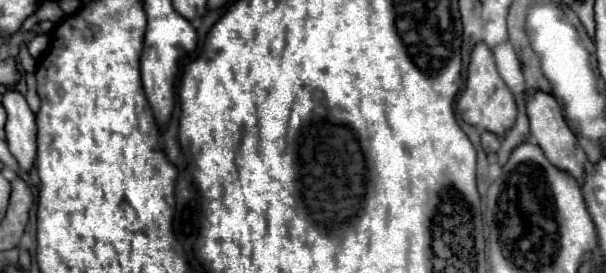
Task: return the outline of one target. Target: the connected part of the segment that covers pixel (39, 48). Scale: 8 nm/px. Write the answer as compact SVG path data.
M37 35L37 37L29 43L29 55L31 55L33 59L39 59L39 57L45 53L47 45L49 45L49 35Z

